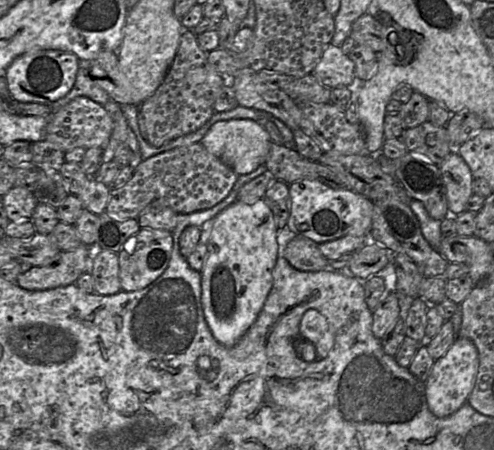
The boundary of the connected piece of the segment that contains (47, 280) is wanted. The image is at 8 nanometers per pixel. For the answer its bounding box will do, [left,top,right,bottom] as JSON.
[16,244,88,291]

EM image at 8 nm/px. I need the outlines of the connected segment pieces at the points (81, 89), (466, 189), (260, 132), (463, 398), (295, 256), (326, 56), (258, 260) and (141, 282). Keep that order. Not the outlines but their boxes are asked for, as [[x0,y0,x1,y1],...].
[[48,63,110,113],[438,151,474,216],[200,119,273,175],[425,337,478,416],[283,236,329,271],[312,44,355,87],[201,199,278,347],[118,228,173,292]]

